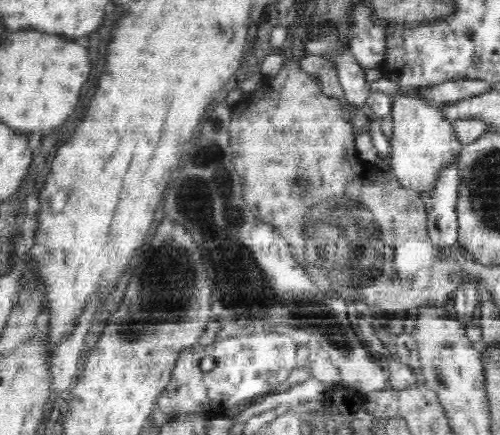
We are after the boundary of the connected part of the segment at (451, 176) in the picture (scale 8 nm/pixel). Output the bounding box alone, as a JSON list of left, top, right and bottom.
[418,163,458,251]

